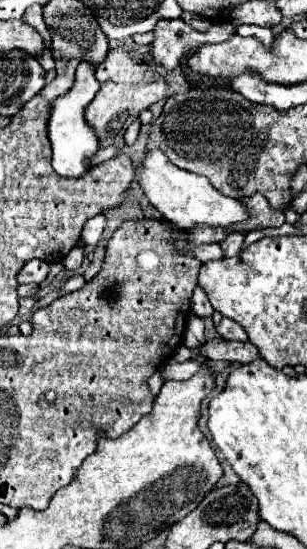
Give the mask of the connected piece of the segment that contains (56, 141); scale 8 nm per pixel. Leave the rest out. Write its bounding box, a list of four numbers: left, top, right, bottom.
[47,61,99,177]

